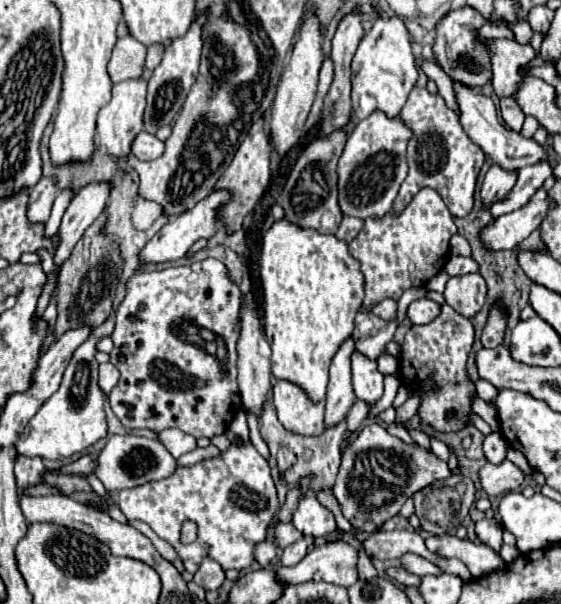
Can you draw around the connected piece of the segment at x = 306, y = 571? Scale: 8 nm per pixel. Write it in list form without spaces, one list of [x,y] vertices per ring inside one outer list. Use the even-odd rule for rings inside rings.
[[[346,541],[324,543],[314,547],[298,565],[278,567],[278,579],[288,585],[306,581],[326,581],[340,587],[350,587],[358,581],[356,573],[358,549]]]

